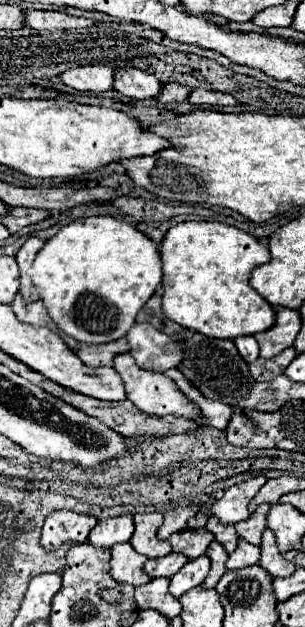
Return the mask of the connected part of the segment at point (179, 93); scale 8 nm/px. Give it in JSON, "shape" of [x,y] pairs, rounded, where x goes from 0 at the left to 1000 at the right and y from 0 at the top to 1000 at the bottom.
{"shape":[[[557,131],[538,137],[538,144],[518,150],[518,163],[603,163],[623,153],[623,140],[584,131]]]}

